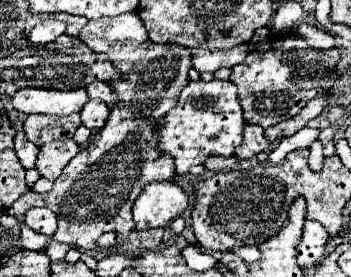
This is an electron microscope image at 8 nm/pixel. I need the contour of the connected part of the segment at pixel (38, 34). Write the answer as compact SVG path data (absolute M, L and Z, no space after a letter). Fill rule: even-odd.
M44 19L40 21L32 31L30 31L30 41L34 45L44 45L44 43L52 43L56 41L62 33L66 31L66 23L56 21L56 19Z

